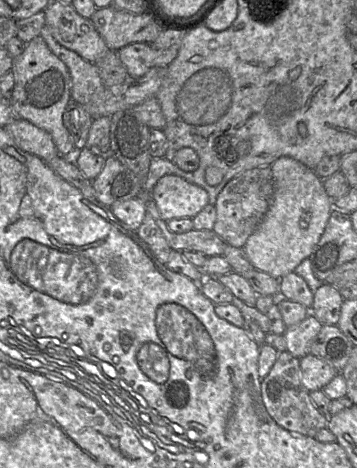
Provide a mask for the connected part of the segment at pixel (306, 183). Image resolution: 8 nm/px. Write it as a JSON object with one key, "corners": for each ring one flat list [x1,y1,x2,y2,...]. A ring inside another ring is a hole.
{"corners":[[291,157,278,158,271,164,271,170,274,198,264,219,247,239,244,251,256,270,280,280,311,255,329,220,333,200,324,188,323,179]]}

